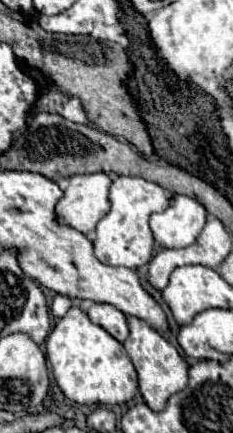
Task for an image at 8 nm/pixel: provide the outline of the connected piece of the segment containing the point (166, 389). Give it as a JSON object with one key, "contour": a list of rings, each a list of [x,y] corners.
{"contour":[[[127,317],[129,321],[129,337],[127,341],[123,343],[125,351],[129,353],[135,369],[137,369],[137,375],[139,375],[139,391],[147,403],[147,407],[151,411],[159,411],[163,409],[163,405],[167,403],[167,399],[177,393],[179,389],[185,389],[187,387],[187,361],[179,355],[179,351],[167,343],[163,339],[161,333],[157,333],[153,327],[149,327],[143,319],[139,317]]]}

